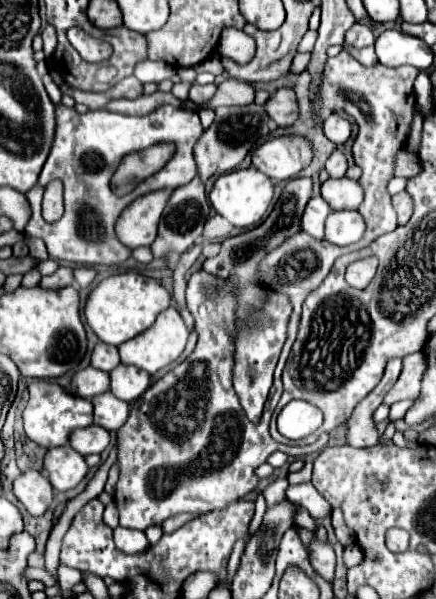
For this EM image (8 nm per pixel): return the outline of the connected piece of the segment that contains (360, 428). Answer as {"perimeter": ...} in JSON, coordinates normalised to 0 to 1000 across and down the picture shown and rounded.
{"perimeter":[[[899,599],[885,609],[885,619],[881,619],[876,636],[844,656],[839,666],[826,669],[826,679],[817,679],[812,689],[803,693],[798,720],[794,720],[794,736],[807,746],[839,748],[867,740],[872,726],[867,726],[867,713],[862,713],[853,693],[858,693],[862,679],[881,669],[881,659],[908,639],[908,633],[917,626],[917,616],[922,616],[922,603],[917,599]]]}

